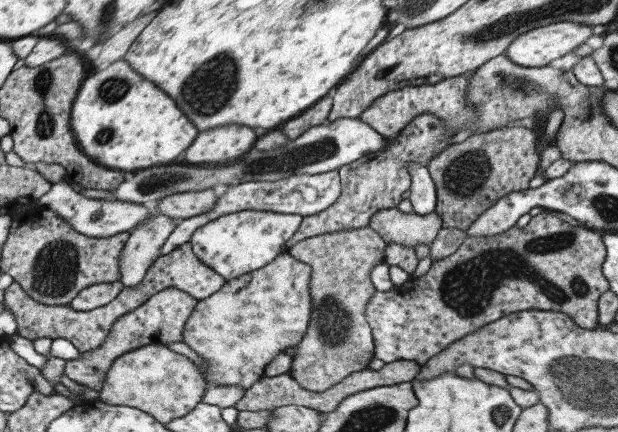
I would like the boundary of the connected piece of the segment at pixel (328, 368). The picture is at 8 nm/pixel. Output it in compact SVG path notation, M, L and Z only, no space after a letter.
M368 225L323 233L299 241L289 249L292 257L311 267L312 319L287 371L300 387L322 392L370 365L374 358L374 338L364 312L377 291L371 273L375 265L385 261L386 246Z

